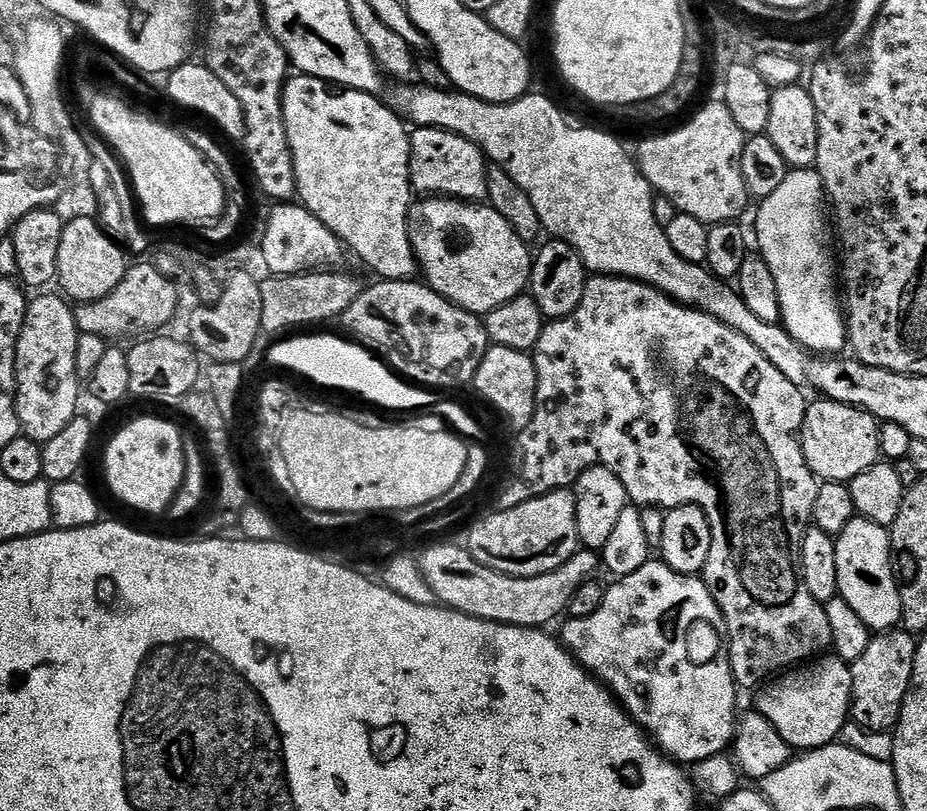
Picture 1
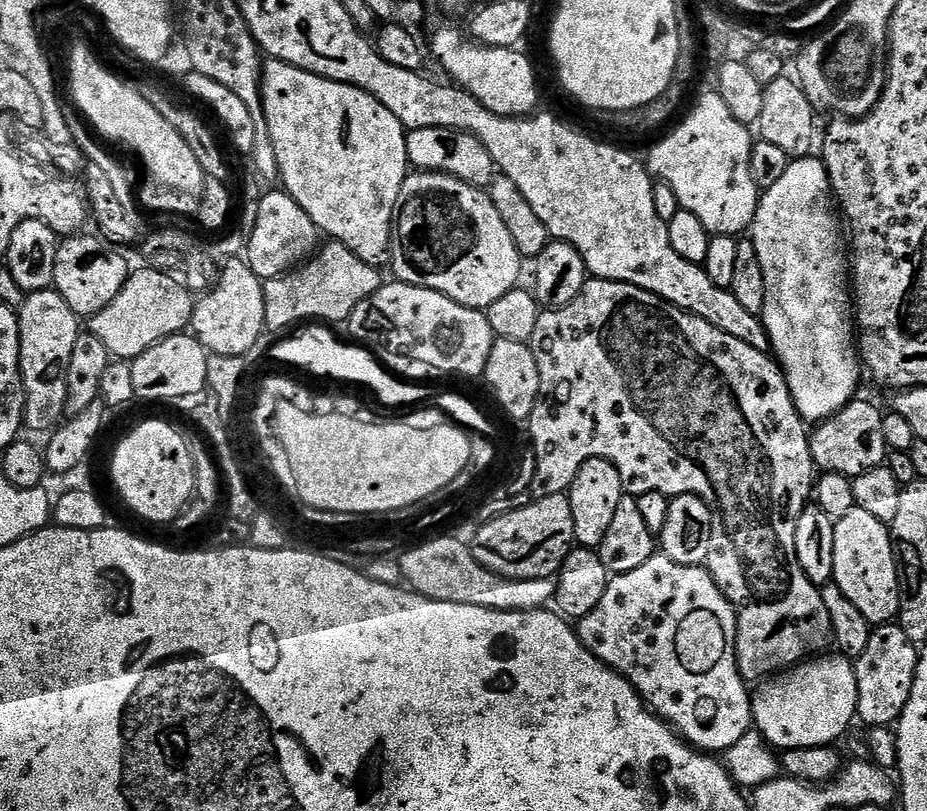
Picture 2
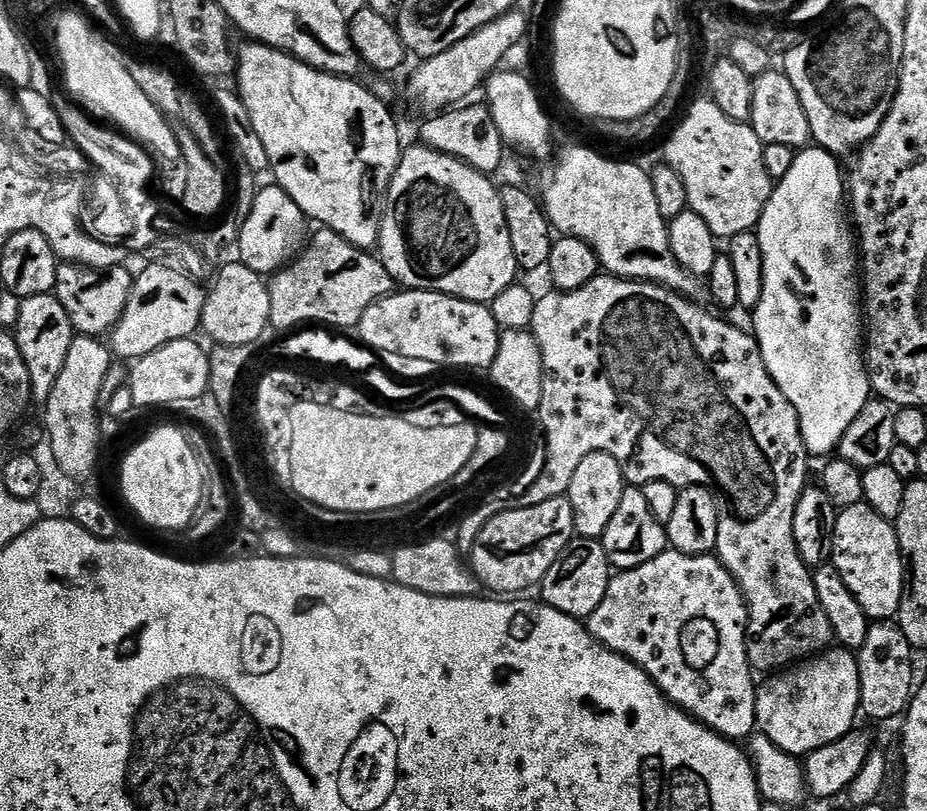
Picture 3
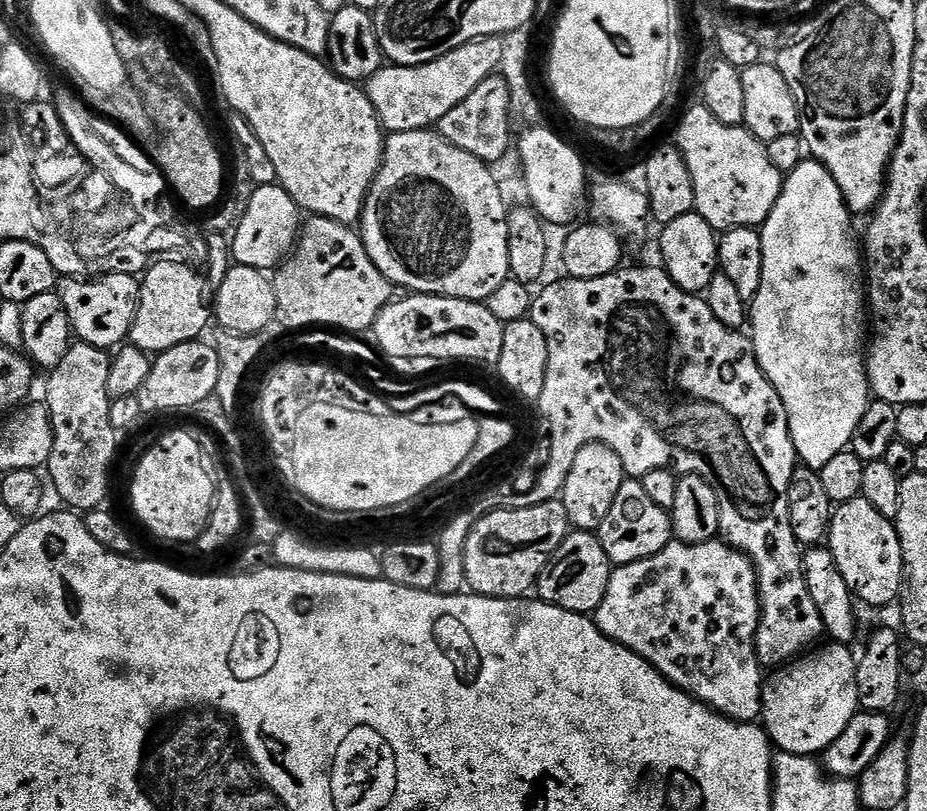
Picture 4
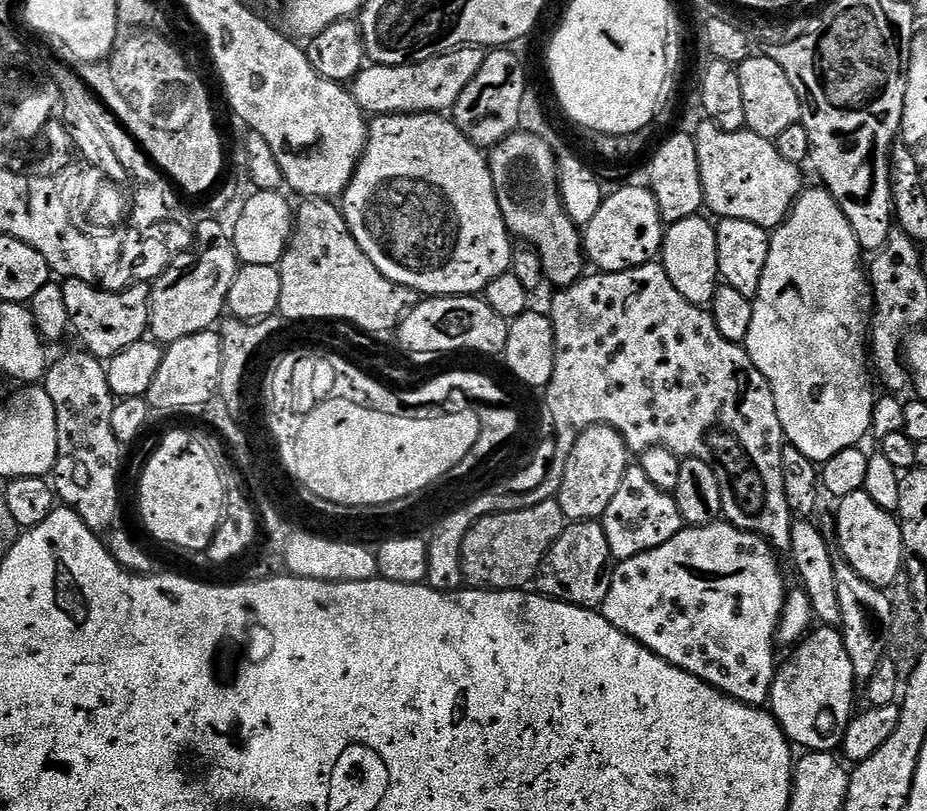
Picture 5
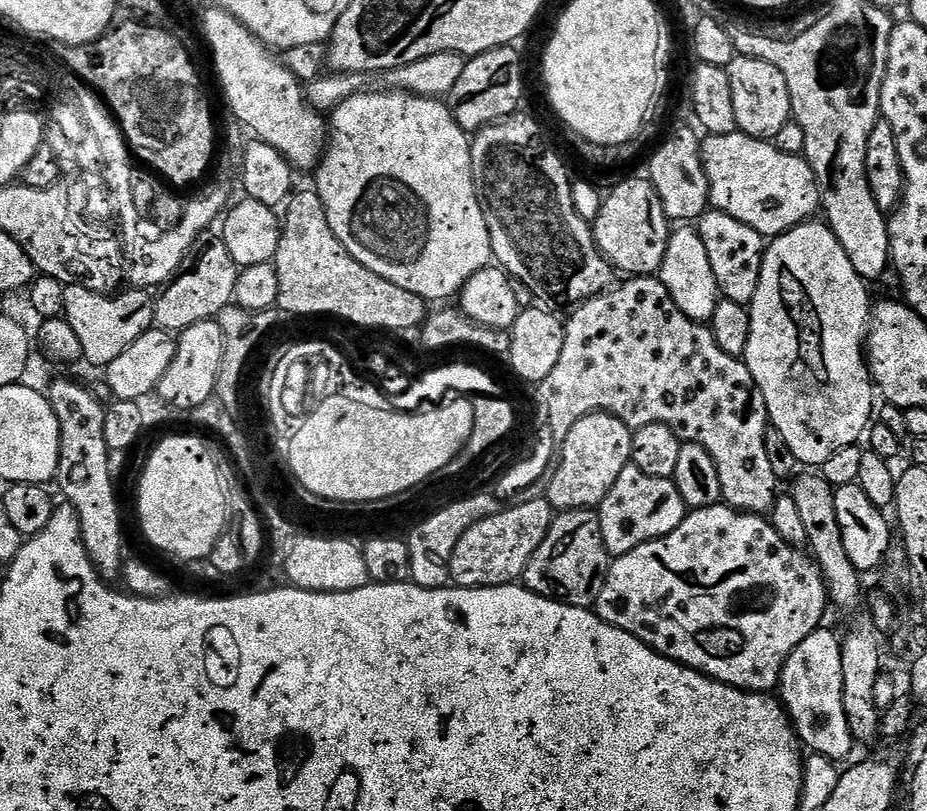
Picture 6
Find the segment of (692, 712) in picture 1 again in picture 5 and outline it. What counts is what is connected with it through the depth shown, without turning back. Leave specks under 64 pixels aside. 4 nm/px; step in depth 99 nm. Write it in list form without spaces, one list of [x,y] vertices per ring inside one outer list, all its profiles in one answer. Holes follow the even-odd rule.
[[[713,522],[697,528],[695,526],[681,527],[670,542],[662,542],[654,550],[646,550],[629,560],[619,561],[611,569],[612,581],[607,581],[604,590],[604,602],[602,605],[602,615],[619,632],[625,632],[632,640],[637,640],[644,648],[649,648],[658,658],[662,658],[668,664],[673,664],[675,668],[681,668],[683,672],[689,672],[694,678],[706,682],[712,688],[717,688],[726,696],[733,696],[735,700],[740,700],[743,704],[753,706],[764,706],[769,703],[771,694],[772,680],[776,676],[778,660],[772,657],[772,648],[774,649],[774,637],[776,627],[780,622],[780,614],[784,609],[786,599],[786,587],[784,588],[784,576],[780,573],[780,568],[776,565],[773,549],[768,541],[755,536],[752,532],[743,532],[740,528],[734,527],[727,522]]]

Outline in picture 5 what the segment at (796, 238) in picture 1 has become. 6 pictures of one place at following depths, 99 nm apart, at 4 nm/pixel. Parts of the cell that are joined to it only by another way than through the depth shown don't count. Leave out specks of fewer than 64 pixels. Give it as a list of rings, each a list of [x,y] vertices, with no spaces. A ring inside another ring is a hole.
[[[815,187],[800,192],[783,224],[771,233],[766,266],[752,300],[750,330],[743,347],[751,367],[772,393],[784,440],[797,448],[806,461],[823,462],[842,450],[857,447],[860,439],[869,435],[874,395],[868,385],[870,368],[866,363],[870,284],[865,269],[864,272],[860,269],[862,249],[832,195],[823,187]]]

